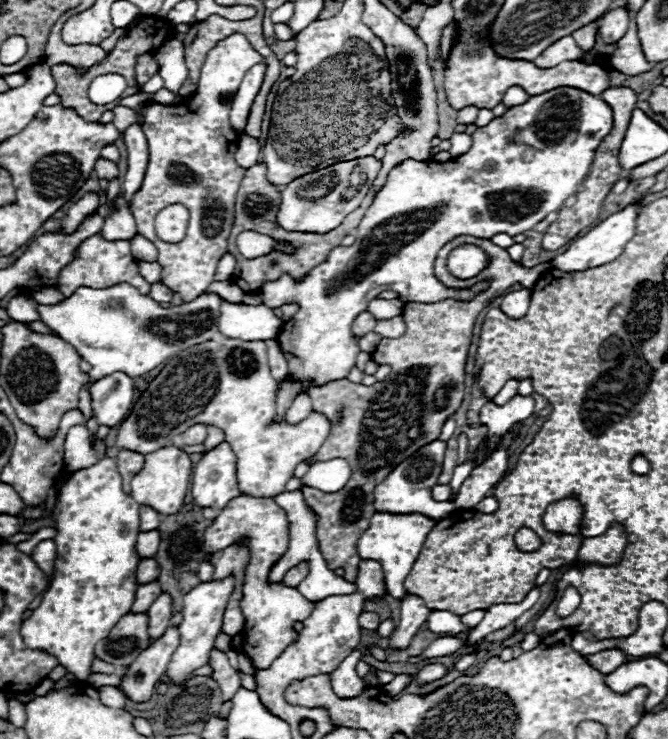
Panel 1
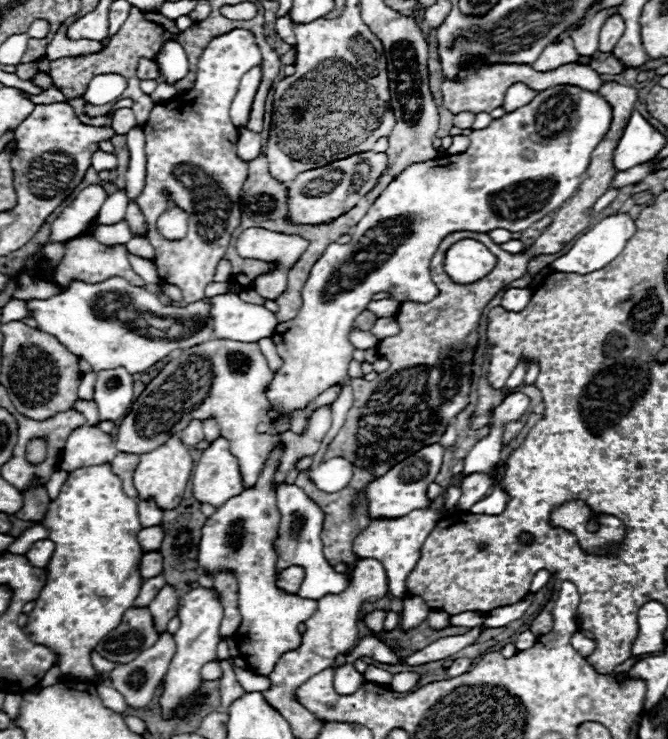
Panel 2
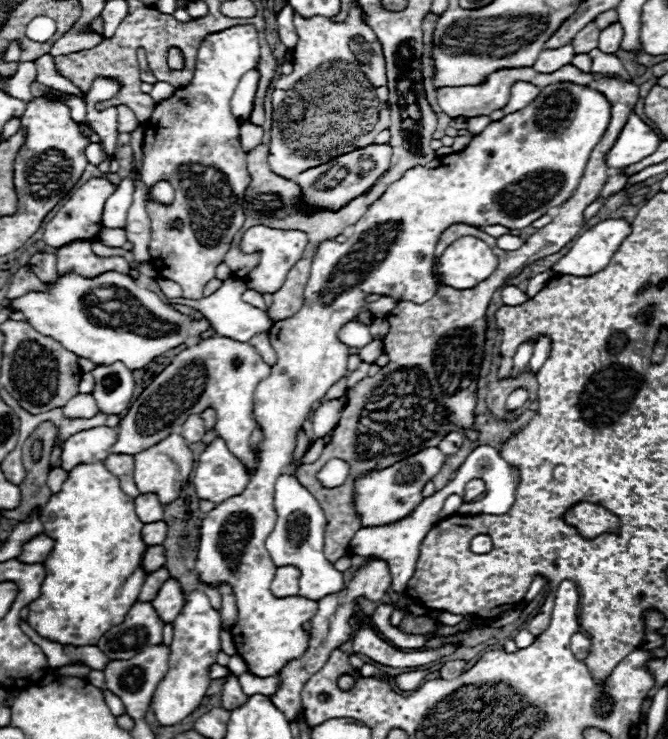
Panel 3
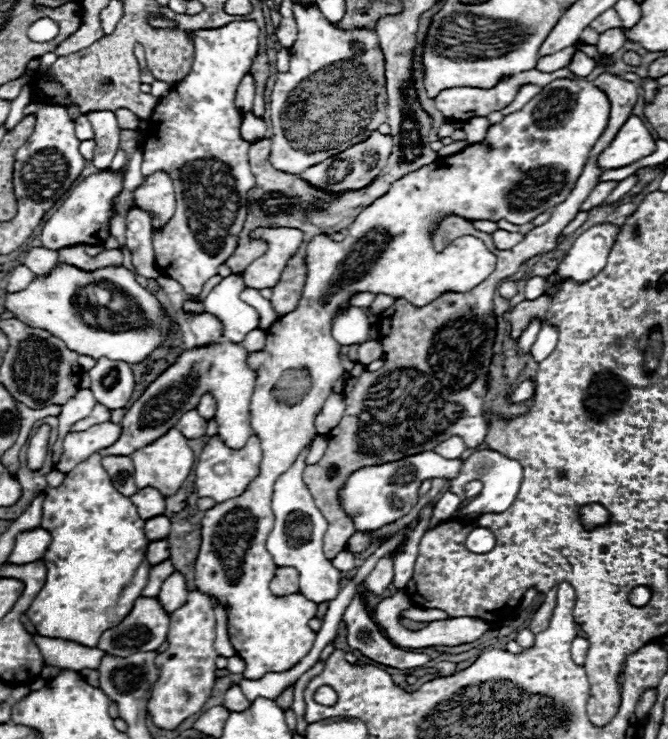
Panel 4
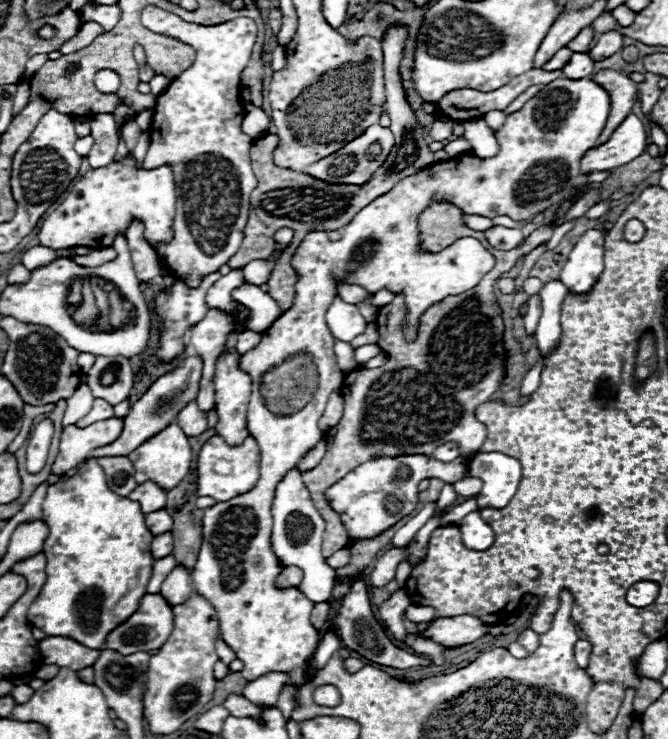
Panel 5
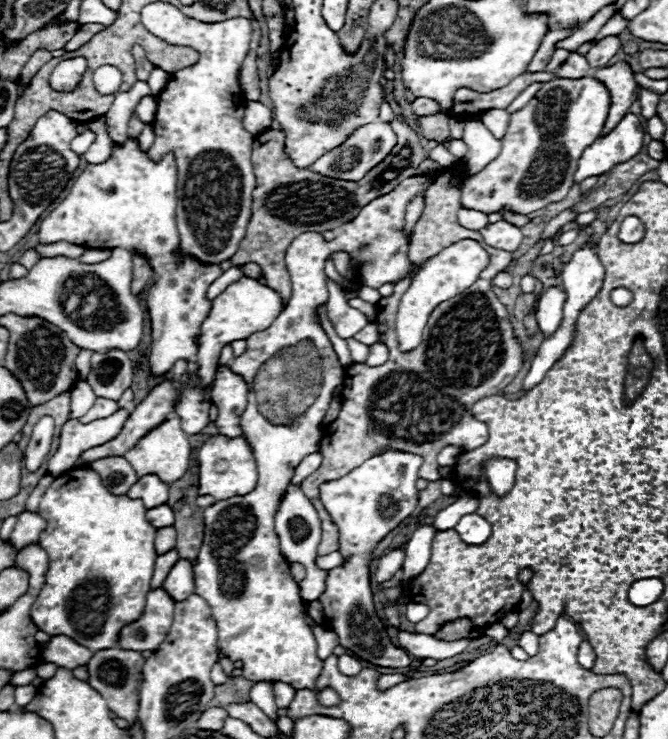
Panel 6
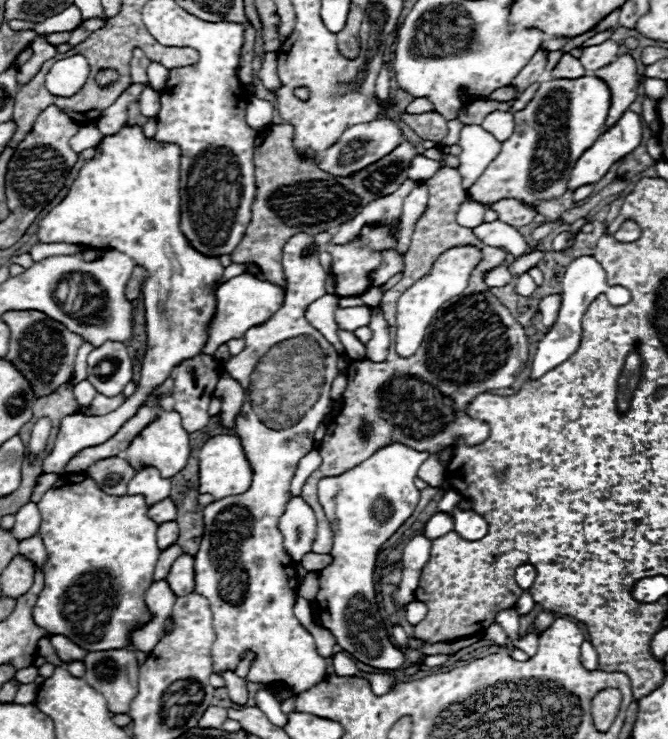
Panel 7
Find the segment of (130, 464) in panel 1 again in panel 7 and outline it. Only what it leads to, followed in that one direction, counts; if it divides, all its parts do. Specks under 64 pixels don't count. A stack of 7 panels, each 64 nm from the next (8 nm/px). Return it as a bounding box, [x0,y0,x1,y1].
[88,458,134,496]

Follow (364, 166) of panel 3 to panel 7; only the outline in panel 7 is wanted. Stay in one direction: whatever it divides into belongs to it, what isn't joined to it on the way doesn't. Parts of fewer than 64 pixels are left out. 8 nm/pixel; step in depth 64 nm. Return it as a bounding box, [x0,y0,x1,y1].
[318,118,402,176]

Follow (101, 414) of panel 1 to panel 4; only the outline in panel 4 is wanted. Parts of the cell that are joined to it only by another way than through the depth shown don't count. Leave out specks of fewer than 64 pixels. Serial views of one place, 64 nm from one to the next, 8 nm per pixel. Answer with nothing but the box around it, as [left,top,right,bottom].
[88,358,134,410]

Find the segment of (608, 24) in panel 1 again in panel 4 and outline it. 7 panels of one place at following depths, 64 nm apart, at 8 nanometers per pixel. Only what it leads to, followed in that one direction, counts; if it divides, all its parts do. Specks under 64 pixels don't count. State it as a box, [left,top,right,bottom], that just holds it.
[596,28,626,56]

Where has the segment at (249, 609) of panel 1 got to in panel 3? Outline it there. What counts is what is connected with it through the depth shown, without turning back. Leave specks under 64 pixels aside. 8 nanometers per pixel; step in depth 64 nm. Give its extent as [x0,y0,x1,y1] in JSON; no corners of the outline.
[196,82,610,676]

